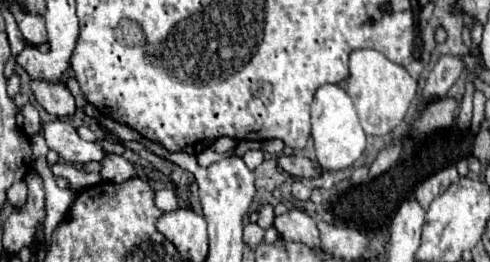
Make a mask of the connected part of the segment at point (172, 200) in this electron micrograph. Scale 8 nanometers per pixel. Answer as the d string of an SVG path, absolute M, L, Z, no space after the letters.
M160 190L154 196L154 202L160 210L176 210L178 208L178 194L176 190Z

